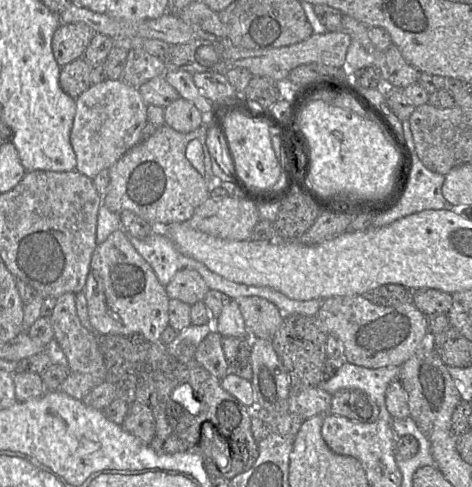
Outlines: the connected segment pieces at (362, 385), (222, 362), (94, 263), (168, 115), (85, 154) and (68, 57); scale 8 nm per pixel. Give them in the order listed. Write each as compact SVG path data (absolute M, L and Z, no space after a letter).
M345 360L339 363L335 375L320 384L320 389L334 394L341 389L359 389L367 393L379 407L379 419L392 426L393 417L385 403L388 385L399 379L400 368L387 366L382 368L366 368L351 364Z
M212 330L197 346L194 354L194 359L218 380L230 372L230 365L222 347L222 338L218 332Z
M124 230L113 232L95 248L83 293L92 330L103 334L141 334L149 341L159 341L161 333L169 325L168 302L165 287L158 281L151 266L135 250Z
M180 97L164 108L165 125L181 133L190 133L206 124L207 117L196 106Z
M120 80L93 84L76 99L76 113L70 142L76 155L76 170L94 179L102 170L109 169L142 139L147 119L147 105L138 88Z
M61 23L52 38L52 52L60 67L83 57L94 31L84 23Z

